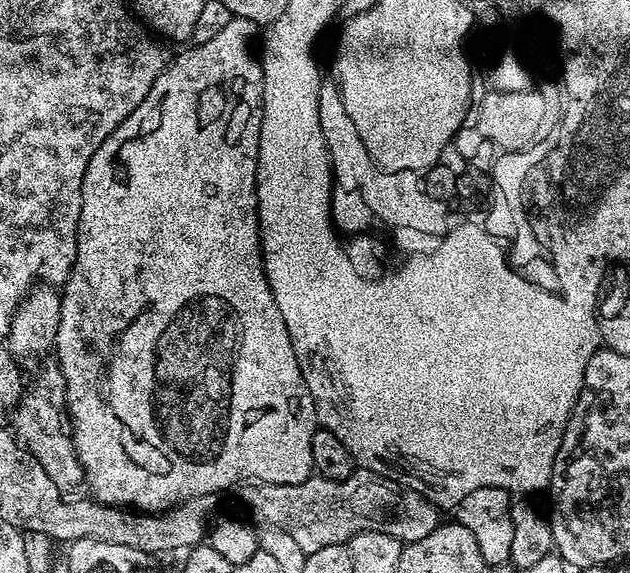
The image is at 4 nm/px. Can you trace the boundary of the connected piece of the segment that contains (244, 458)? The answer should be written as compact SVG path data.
M232 17L230 24L214 36L214 40L206 40L201 46L192 44L180 55L169 61L168 67L154 80L154 88L146 92L146 100L106 136L106 140L94 152L90 164L86 168L86 176L82 180L80 195L82 208L80 219L76 225L76 259L72 265L70 276L64 282L60 295L60 319L58 320L58 336L54 343L54 362L60 367L62 376L66 380L66 418L72 428L74 448L80 457L84 469L84 481L91 497L108 506L122 506L135 508L141 512L159 512L168 510L191 498L201 498L207 494L220 494L233 486L239 487L249 480L259 480L270 484L302 484L307 478L313 477L312 457L310 456L310 440L318 429L314 400L310 396L310 388L306 388L306 380L302 380L302 372L298 368L298 356L294 356L294 344L290 340L290 332L286 332L286 323L282 321L282 312L278 312L278 304L274 304L274 296L270 292L270 284L266 280L264 271L264 252L260 249L260 221L256 215L256 169L258 168L258 140L260 139L260 125L262 124L262 108L264 107L264 67L261 59L252 55L252 37L258 34L258 26L248 19Z

